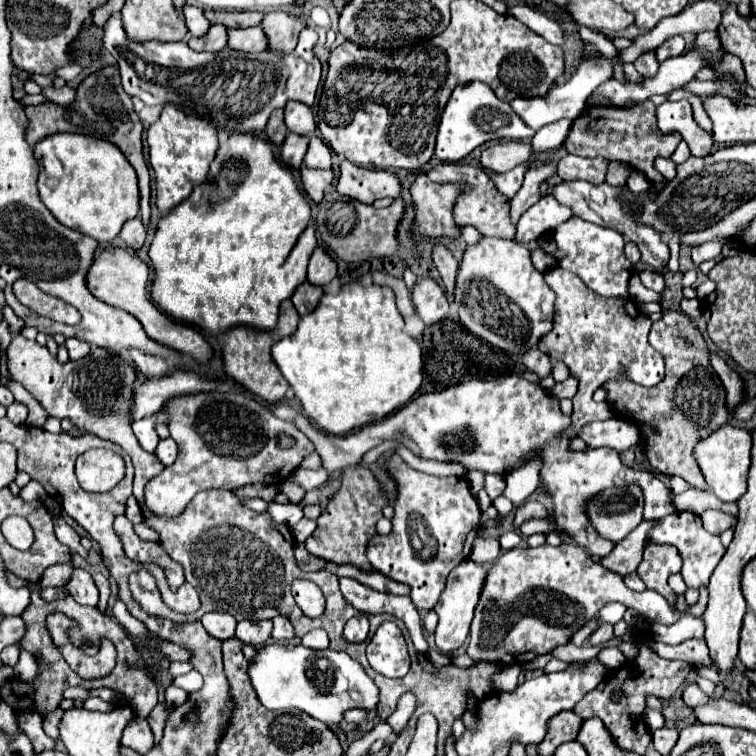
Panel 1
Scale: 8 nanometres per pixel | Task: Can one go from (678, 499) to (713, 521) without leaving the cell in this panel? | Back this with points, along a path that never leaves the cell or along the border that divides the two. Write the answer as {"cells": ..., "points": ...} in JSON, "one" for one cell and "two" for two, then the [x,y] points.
{"cells":"two","points":[[700,515],[703,511],[711,509],[723,510],[724,512],[737,515]]}

